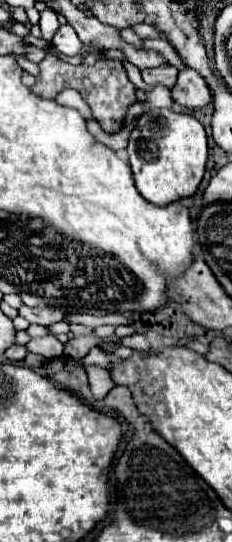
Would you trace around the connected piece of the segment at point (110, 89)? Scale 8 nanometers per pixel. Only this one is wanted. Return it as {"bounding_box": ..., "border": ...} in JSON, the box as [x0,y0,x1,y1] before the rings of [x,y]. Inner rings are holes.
{"bounding_box":[32,50,136,134],"border":[[[48,50],[46,58],[40,62],[40,76],[36,78],[36,84],[32,88],[34,94],[42,98],[54,98],[60,90],[74,88],[82,94],[86,104],[90,106],[94,118],[102,126],[106,134],[116,134],[122,128],[124,114],[128,114],[128,106],[136,102],[136,88],[128,80],[128,74],[122,66],[122,62],[116,60],[100,60],[94,66],[72,66],[54,56],[52,50]]]}

